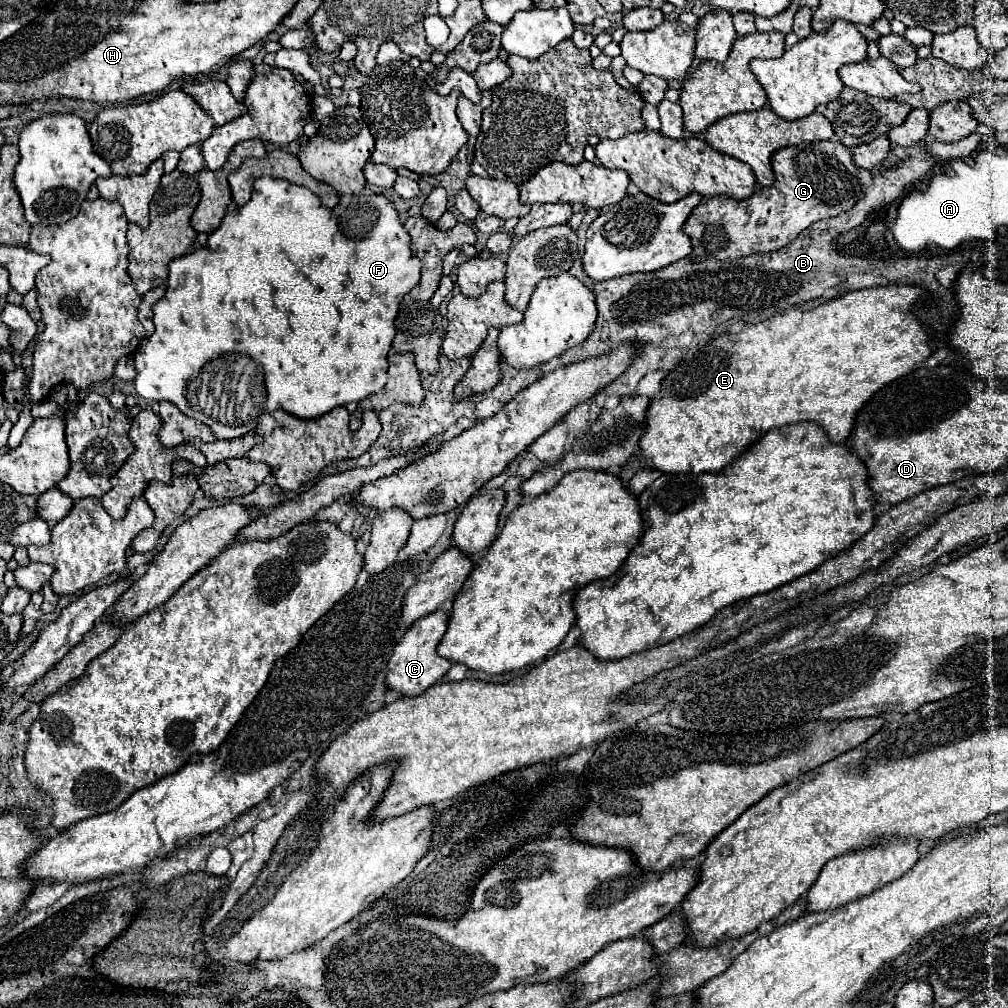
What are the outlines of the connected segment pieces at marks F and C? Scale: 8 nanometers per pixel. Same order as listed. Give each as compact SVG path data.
M260 177L254 181L254 191L250 201L236 209L228 211L220 227L210 233L206 249L198 249L192 255L182 255L170 265L168 289L166 295L154 305L154 325L156 331L142 341L140 349L134 355L138 375L134 379L136 393L148 401L170 401L188 417L194 417L206 423L216 439L236 439L256 429L256 419L274 409L286 409L288 413L300 419L316 419L338 405L348 405L352 401L362 401L368 395L382 389L388 381L388 349L396 335L394 319L398 315L398 305L402 297L420 281L422 261L414 253L412 239L404 225L400 225L398 211L384 195L352 195L342 199L336 207L328 209L320 205L318 197L306 187L292 185L282 179Z
M436 611L430 613L418 621L414 621L408 631L404 633L402 641L394 647L390 659L388 659L388 673L386 673L386 687L400 693L402 697L418 697L418 693L424 693L428 687L432 687L452 665L450 661L444 661L436 653L436 643L442 639L448 625L448 613Z

